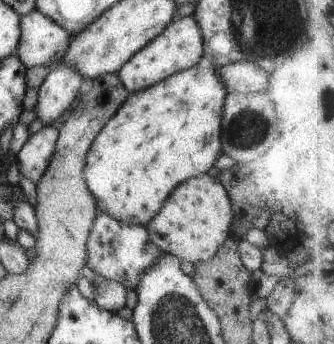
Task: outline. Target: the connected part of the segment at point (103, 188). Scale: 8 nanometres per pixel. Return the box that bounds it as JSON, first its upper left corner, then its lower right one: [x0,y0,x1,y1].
[84,61,229,226]

